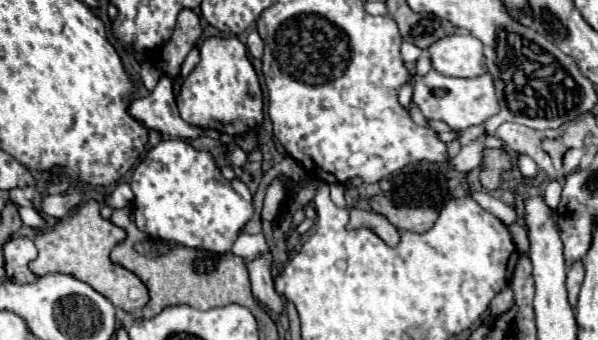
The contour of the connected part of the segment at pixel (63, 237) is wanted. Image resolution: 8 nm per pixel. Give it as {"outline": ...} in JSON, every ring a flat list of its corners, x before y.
{"outline":[[87,201,77,209,77,213,73,213,67,219,61,219,51,231,35,237,35,247,39,249,39,255,35,261,31,261,29,267,39,277,49,275,49,273,73,275,79,281,89,283,101,295,105,295,115,307,127,313,133,313,147,305,149,293,143,281,135,273,113,263,109,257,111,249,119,245,125,237,127,233,121,227,101,217,97,201]]}

